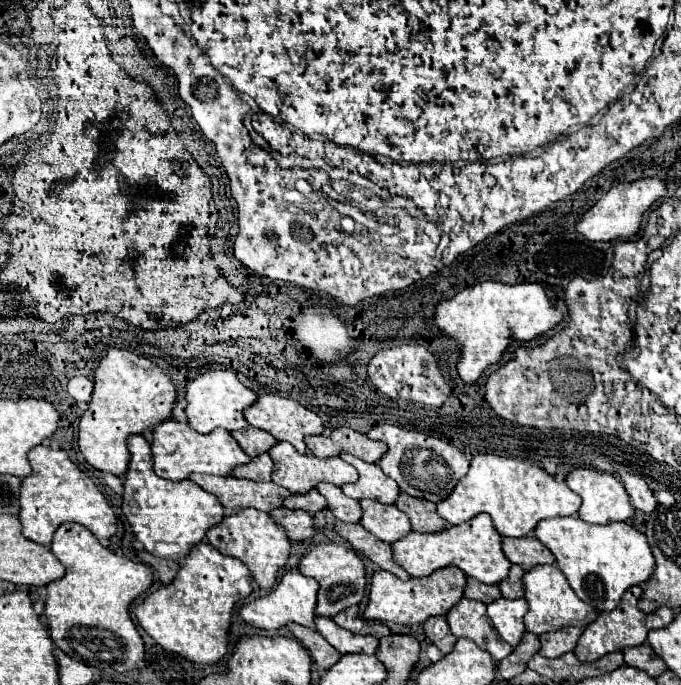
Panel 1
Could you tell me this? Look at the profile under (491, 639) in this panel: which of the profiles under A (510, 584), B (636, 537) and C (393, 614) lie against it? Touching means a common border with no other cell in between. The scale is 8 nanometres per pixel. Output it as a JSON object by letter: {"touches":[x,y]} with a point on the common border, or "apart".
{"A":"apart","B":"apart","C":{"touches":[452,606]}}

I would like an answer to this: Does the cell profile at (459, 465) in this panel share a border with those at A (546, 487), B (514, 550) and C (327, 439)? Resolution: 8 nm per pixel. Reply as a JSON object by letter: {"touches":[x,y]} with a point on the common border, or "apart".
{"A":{"touches":[457,482]},"B":"apart","C":{"touches":[378,440]}}

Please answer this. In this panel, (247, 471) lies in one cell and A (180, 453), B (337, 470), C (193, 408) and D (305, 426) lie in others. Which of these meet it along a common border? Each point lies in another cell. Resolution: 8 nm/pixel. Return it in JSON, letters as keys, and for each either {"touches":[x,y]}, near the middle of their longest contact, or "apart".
{"A":{"touches":[239,464]},"B":{"touches":[273,464]},"C":"apart","D":"apart"}

